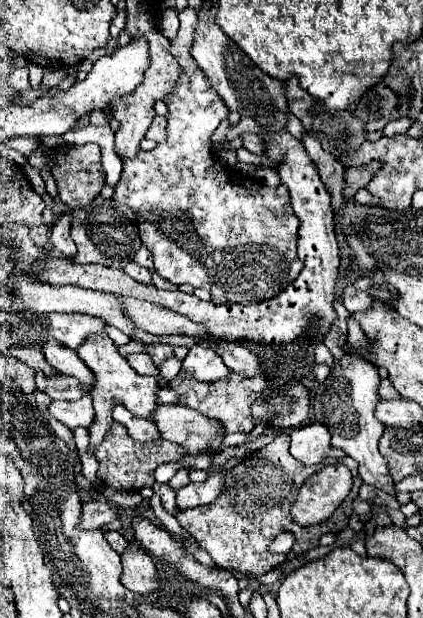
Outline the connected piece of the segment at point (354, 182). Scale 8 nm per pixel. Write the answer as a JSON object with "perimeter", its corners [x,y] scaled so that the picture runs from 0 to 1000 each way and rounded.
{"perimeter":[[[877,261],[863,270],[825,270],[820,273],[820,303],[816,303],[816,316],[820,322],[835,322],[835,316],[868,303],[868,296],[882,290],[882,283],[901,273],[901,261]]]}

